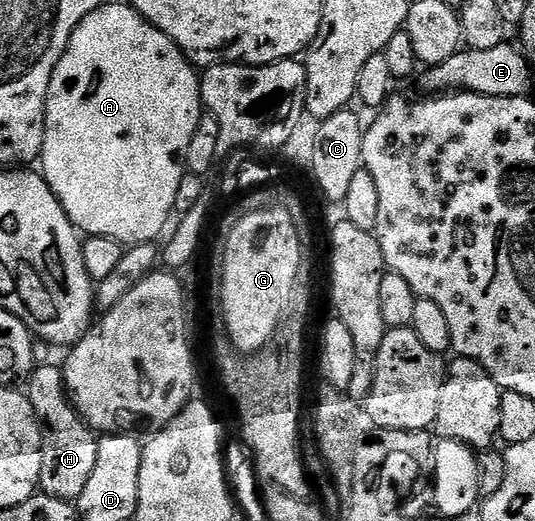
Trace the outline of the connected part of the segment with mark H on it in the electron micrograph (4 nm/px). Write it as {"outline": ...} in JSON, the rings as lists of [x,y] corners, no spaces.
{"outline":[[[37,364],[26,382],[26,392],[44,428],[39,492],[45,497],[57,497],[74,503],[82,495],[86,482],[90,480],[90,474],[94,471],[94,459],[98,459],[97,434],[84,422],[84,418],[73,405],[68,388],[64,385],[64,370],[59,364]]]}

